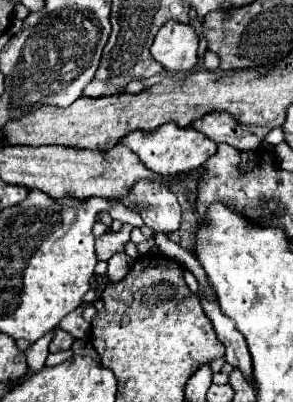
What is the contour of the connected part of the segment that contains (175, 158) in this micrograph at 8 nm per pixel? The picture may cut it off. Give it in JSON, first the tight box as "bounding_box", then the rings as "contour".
{"bounding_box":[121,125,217,173],"contour":[[[161,125],[153,133],[141,133],[133,131],[125,139],[121,139],[121,145],[133,149],[133,153],[139,155],[139,159],[155,173],[179,173],[177,165],[183,165],[183,171],[195,171],[199,169],[215,151],[217,143],[205,137],[203,133],[195,131],[193,127],[177,127],[177,125]]]}

